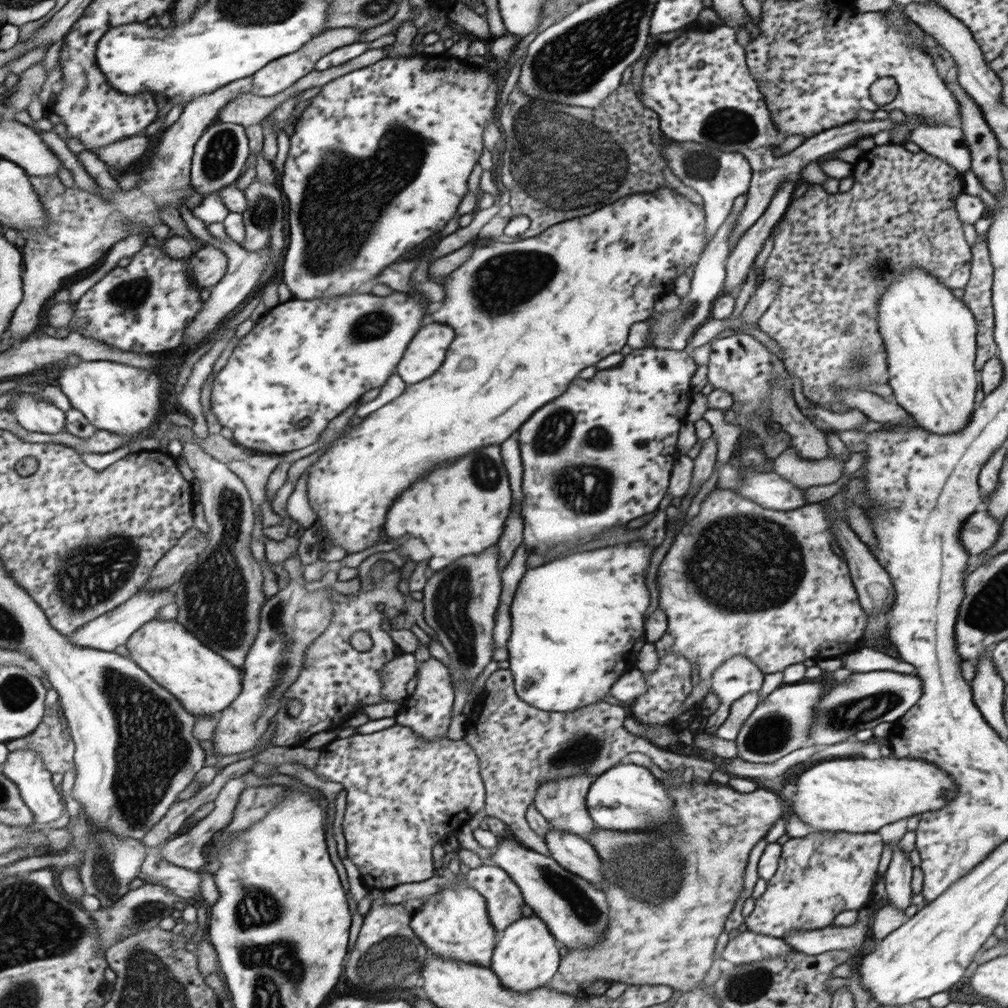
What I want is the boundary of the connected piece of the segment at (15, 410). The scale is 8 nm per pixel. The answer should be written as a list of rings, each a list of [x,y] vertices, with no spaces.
[[[29,394],[15,396],[10,409],[16,420],[31,432],[61,434],[66,432],[66,412],[50,401],[38,401]]]

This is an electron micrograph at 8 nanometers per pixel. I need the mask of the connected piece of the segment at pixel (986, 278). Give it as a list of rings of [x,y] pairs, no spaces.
[[[979,234],[973,240],[972,274],[963,288],[962,301],[976,320],[976,366],[984,366],[989,358],[998,355],[993,342],[994,318],[991,304],[992,266],[987,252],[987,236]]]

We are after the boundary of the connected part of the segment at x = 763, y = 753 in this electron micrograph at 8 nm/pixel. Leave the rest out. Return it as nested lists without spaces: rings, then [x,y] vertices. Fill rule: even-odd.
[[[782,683],[765,700],[755,706],[755,710],[743,722],[735,744],[739,758],[747,762],[771,764],[782,756],[805,746],[809,737],[809,726],[814,720],[814,706],[823,695],[819,684],[812,683]]]

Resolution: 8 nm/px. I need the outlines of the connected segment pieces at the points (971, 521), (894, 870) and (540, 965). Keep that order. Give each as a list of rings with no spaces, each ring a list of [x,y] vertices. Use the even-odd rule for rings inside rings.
[[[978,509],[971,514],[961,526],[959,538],[967,554],[975,556],[993,546],[999,536],[1002,520],[989,517],[984,509]]]
[[[895,844],[891,848],[891,861],[884,871],[884,891],[888,904],[904,911],[911,905],[911,887],[909,886],[912,874],[908,854],[902,852]]]
[[[534,914],[531,917],[521,916],[505,928],[493,948],[489,969],[497,974],[497,979],[505,989],[525,992],[548,984],[559,964],[559,952],[553,934],[549,933],[545,922]]]

